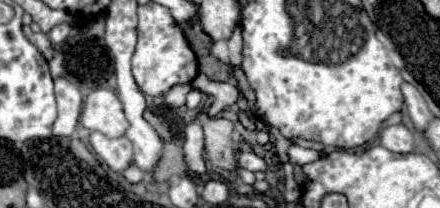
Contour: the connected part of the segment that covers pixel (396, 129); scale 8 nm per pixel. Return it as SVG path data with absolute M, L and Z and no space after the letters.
M396 124L396 126L384 128L380 132L378 142L384 148L388 148L390 152L398 152L398 154L408 154L408 152L414 150L414 136L404 124Z

